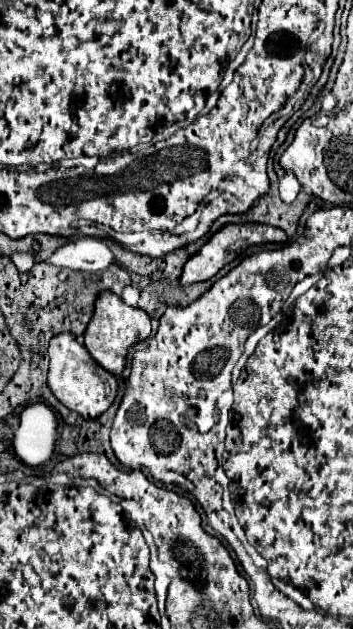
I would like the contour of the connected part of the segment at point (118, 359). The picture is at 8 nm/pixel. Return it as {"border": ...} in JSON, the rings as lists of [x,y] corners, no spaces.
{"border":[[[104,292],[96,300],[94,316],[90,320],[90,326],[84,332],[84,346],[102,368],[106,368],[110,374],[114,372],[114,376],[120,376],[126,366],[126,356],[130,346],[146,340],[148,336],[150,336],[150,316],[140,308],[126,306],[122,298],[118,298],[116,294]]]}

